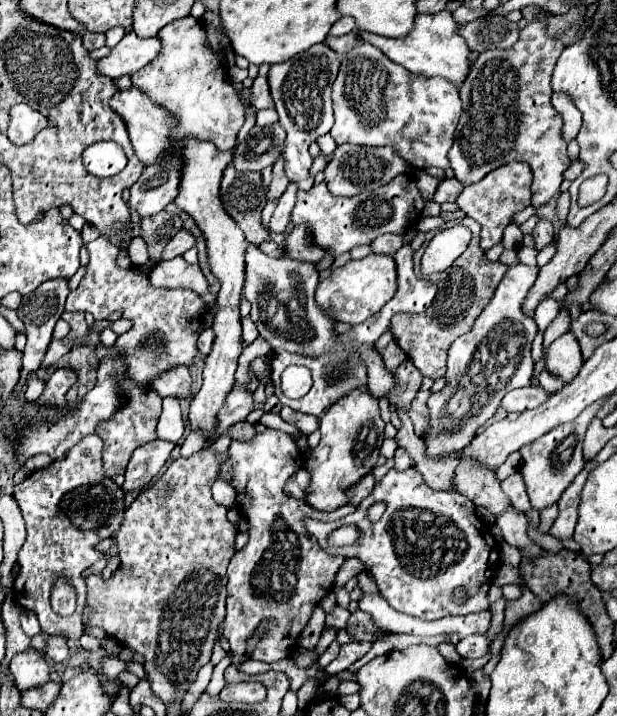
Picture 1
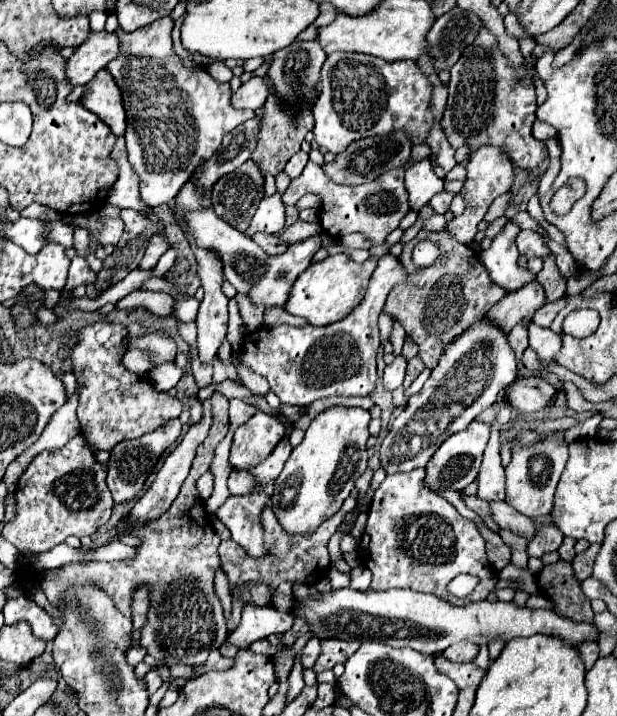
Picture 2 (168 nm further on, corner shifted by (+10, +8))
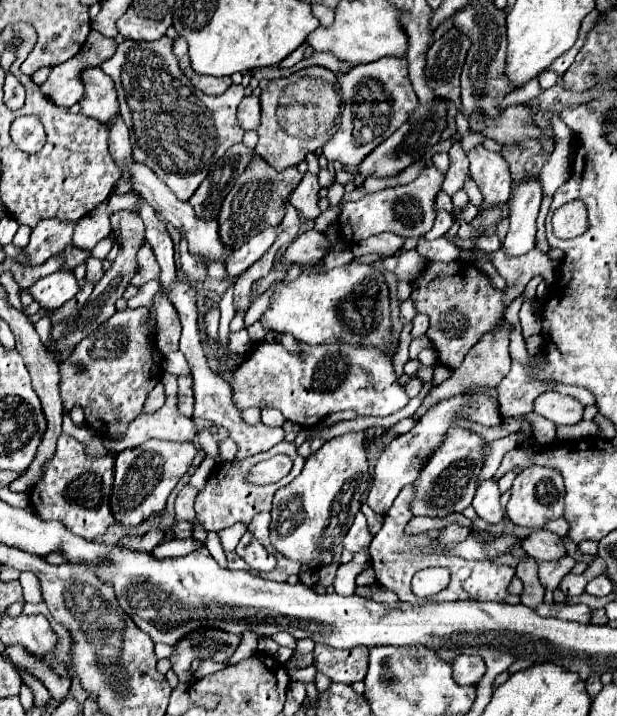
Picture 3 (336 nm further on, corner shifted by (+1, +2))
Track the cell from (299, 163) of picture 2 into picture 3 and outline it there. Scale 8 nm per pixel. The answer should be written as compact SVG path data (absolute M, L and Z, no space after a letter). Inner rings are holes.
M307 172L301 180L301 184L297 186L297 190L291 194L291 206L301 212L307 220L315 220L319 214L321 214L321 208L319 208L319 182L317 178Z

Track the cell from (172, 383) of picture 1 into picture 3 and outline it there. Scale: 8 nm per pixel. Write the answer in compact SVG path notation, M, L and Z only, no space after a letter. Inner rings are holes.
M157 294L153 298L153 312L155 312L155 320L157 320L157 346L159 346L161 354L179 350L181 324L179 324L173 304L169 302L169 298L165 294Z

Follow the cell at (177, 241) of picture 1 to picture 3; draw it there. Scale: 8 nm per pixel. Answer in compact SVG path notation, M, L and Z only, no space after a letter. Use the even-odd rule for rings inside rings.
M143 244L141 250L137 252L137 272L131 280L133 286L143 286L149 280L157 280L159 278L159 266L157 260L153 256L153 250L149 244Z

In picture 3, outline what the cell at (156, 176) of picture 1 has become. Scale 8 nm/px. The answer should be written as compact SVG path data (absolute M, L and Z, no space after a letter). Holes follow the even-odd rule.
M161 38L155 42L135 42L123 40L113 56L101 64L103 72L111 76L117 88L121 116L129 128L133 142L133 158L137 162L147 164L175 194L179 200L189 200L197 186L207 178L213 164L225 154L233 144L243 140L243 128L239 126L235 112L239 102L243 100L243 86L231 86L221 96L207 96L197 90L189 78L179 70L179 62L173 56L173 42L169 38Z

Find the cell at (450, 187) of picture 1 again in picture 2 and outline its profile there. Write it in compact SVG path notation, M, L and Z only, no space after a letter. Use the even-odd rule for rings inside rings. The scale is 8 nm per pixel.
M442 190L442 192L438 192L438 194L430 200L430 204L432 204L432 208L434 208L434 212L436 212L436 214L444 214L444 212L448 210L448 206L450 206L452 198L454 198L454 194L452 194L452 192Z

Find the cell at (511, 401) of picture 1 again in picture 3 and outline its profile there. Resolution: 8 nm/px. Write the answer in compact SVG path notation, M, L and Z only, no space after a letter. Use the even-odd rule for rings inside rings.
M553 390L535 400L535 412L555 424L579 424L583 420L583 410L585 406L577 398Z

